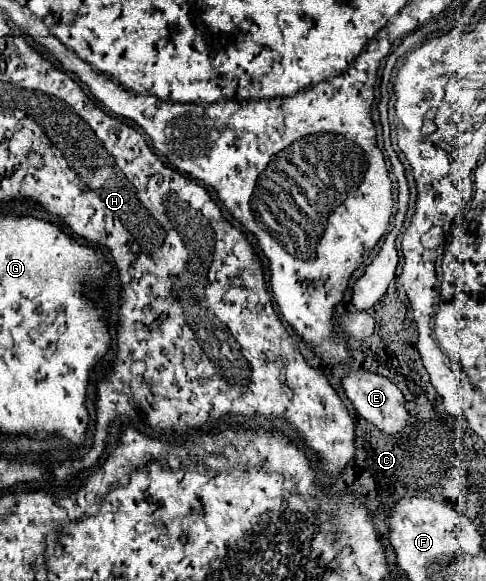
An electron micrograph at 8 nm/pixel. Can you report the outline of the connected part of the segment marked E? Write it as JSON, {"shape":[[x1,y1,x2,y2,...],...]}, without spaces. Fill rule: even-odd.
{"shape":[[359,369,359,371,349,373,341,383,343,383,343,389,345,389,347,397,351,399,351,403,355,405,357,413,363,419,367,419,377,429,381,429,383,433,389,433,389,435,397,435,405,429,407,419,409,419,409,413,405,409,405,397,399,391,399,387,393,385,387,377,381,377,381,375,375,375,371,371]]}

